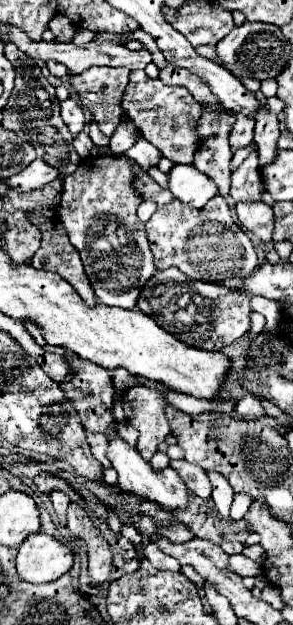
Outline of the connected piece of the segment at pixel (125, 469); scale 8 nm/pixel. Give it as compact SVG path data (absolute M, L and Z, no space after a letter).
M116 427L110 431L108 441L110 441L110 445L108 445L106 457L110 459L112 467L118 471L118 485L120 485L120 489L132 491L134 495L146 497L146 499L156 501L156 503L160 503L160 505L164 505L164 507L172 507L172 509L186 507L186 503L188 503L186 485L182 483L182 479L178 477L178 473L176 473L172 467L166 467L166 469L162 469L162 471L154 471L152 465L142 459L142 455L138 453L136 447L130 447L124 439L120 439Z

